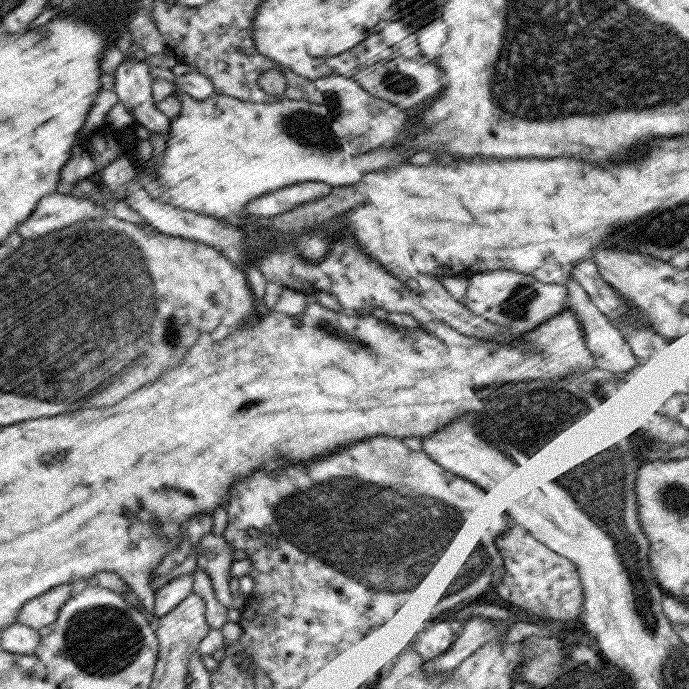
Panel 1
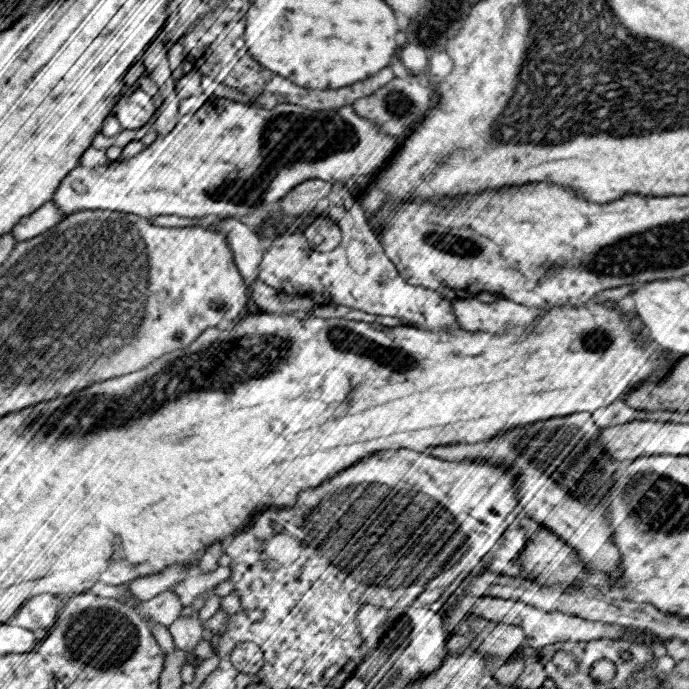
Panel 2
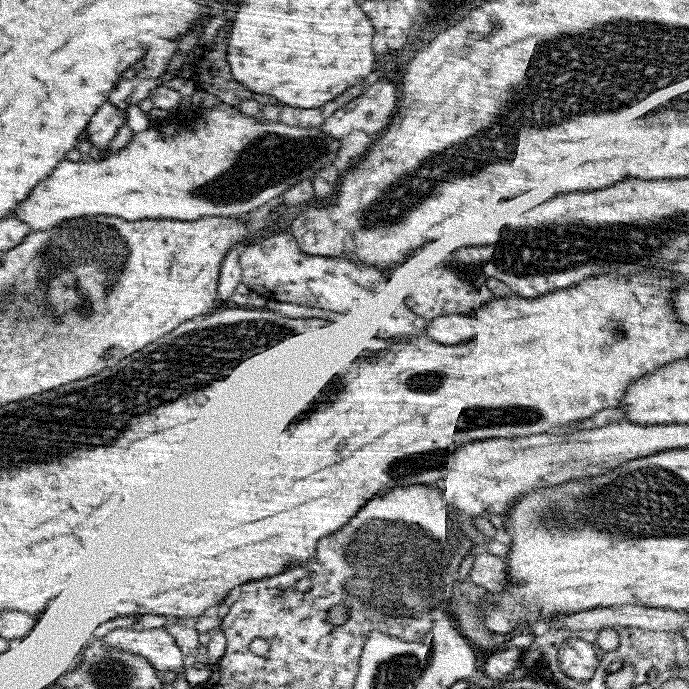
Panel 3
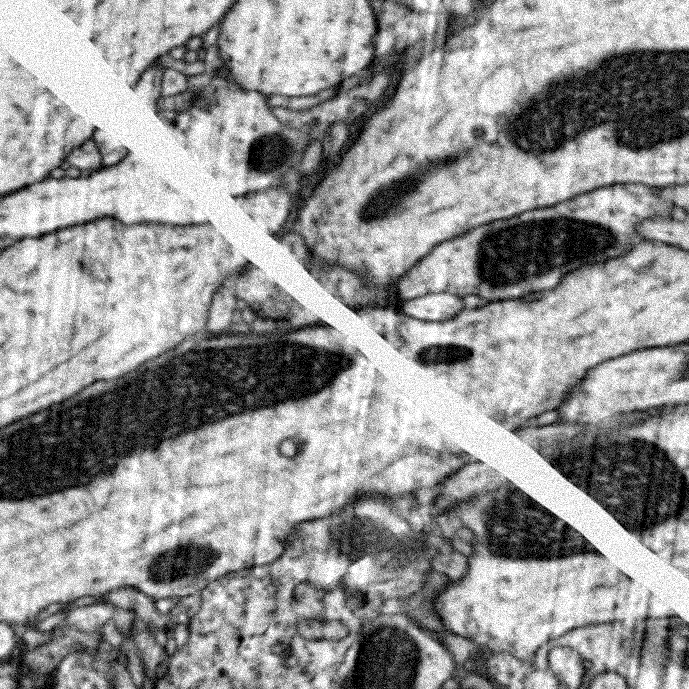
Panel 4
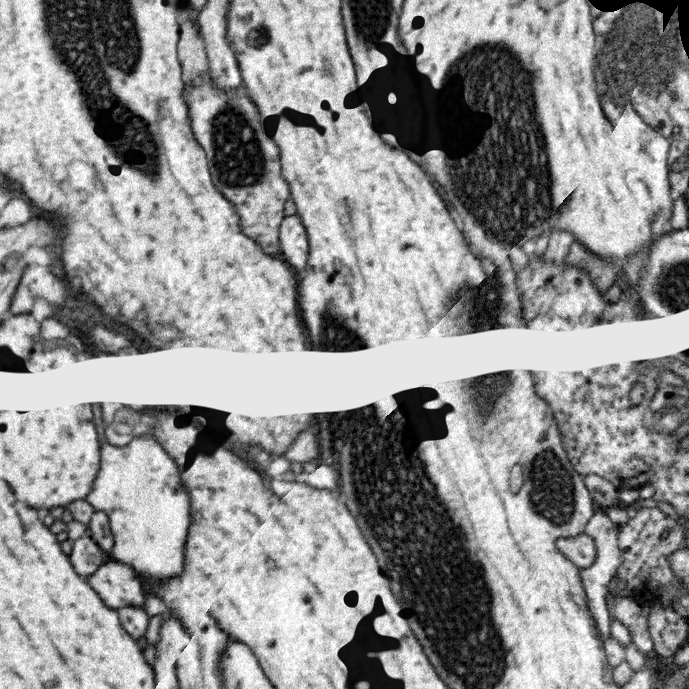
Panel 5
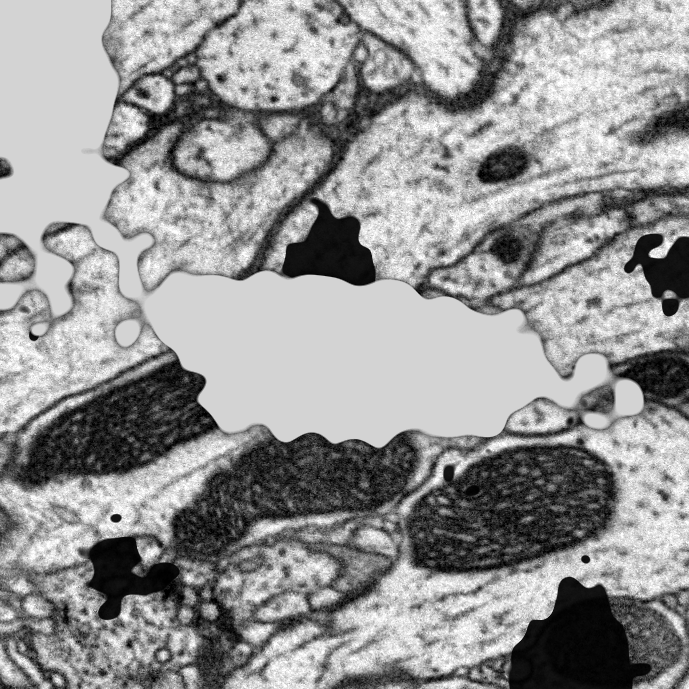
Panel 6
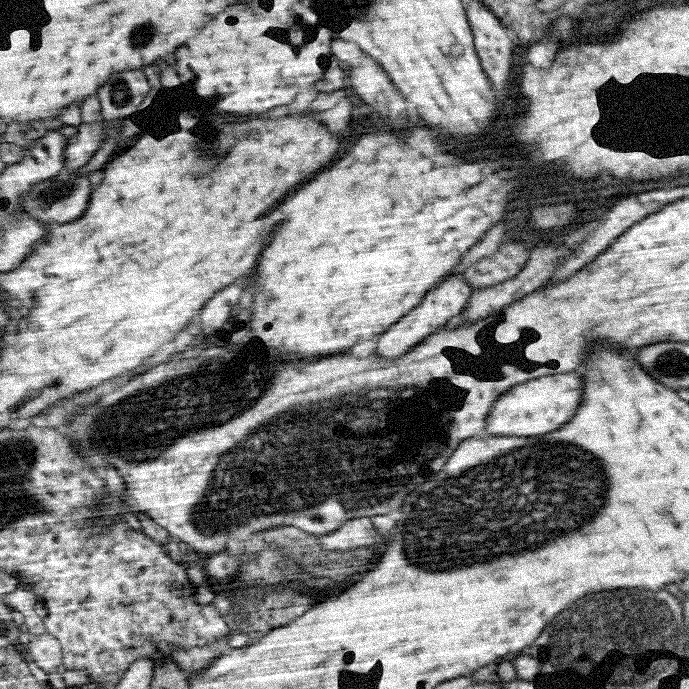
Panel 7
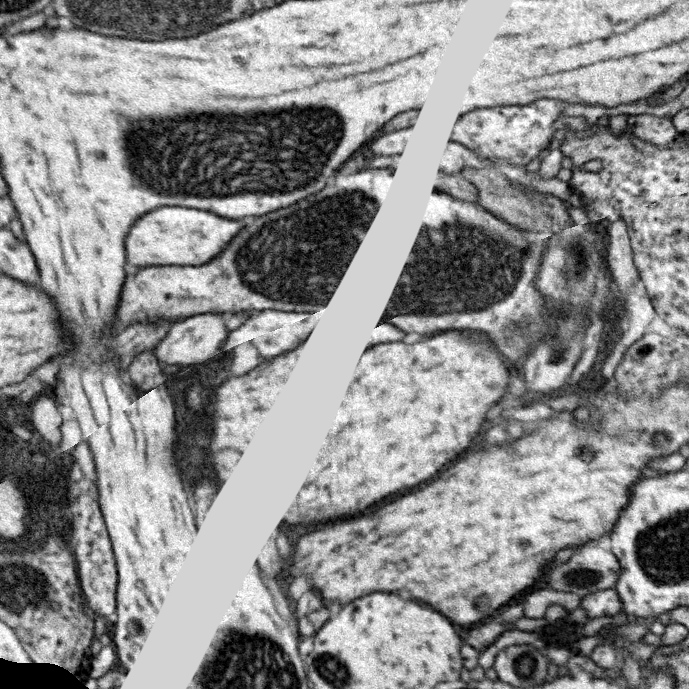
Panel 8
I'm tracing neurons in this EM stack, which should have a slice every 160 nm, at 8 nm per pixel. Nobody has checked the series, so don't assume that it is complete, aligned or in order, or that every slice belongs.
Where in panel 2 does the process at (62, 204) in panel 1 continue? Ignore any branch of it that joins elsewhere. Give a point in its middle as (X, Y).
(46, 217)

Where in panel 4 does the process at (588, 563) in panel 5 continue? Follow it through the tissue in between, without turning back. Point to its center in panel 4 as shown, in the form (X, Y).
(125, 599)

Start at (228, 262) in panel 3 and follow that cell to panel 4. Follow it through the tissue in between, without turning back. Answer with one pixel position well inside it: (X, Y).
(219, 316)

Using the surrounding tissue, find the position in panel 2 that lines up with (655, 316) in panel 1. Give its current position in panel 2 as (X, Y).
(670, 338)

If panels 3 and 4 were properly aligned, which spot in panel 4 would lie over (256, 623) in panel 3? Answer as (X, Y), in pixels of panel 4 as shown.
(227, 607)

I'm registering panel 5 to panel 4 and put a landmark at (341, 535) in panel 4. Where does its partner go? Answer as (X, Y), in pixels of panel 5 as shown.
(527, 298)

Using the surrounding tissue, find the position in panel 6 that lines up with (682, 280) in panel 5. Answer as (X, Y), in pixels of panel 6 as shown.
(379, 674)

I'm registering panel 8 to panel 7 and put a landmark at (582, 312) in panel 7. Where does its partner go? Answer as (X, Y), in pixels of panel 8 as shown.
(91, 314)

